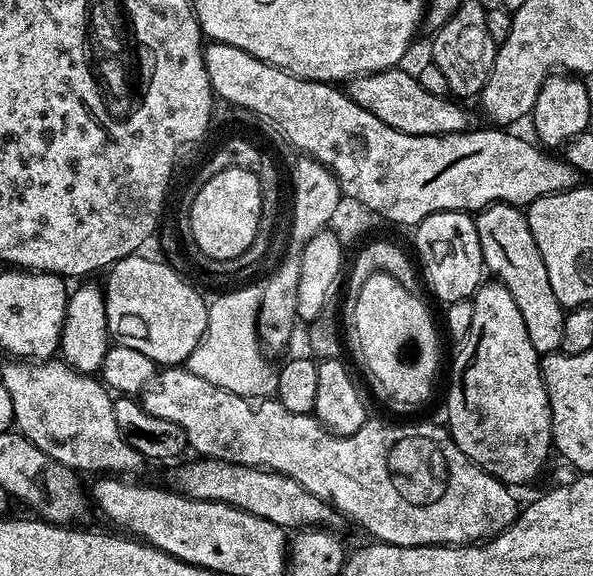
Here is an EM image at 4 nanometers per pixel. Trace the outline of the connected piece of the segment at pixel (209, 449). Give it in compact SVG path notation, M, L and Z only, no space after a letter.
M189 367L162 368L154 376L148 389L140 394L139 400L142 407L151 415L155 415L159 419L167 419L171 423L183 427L188 448L197 452L194 454L211 461L226 461L255 469L269 469L273 473L287 475L291 479L295 479L295 483L299 483L307 491L311 491L311 495L315 495L326 501L328 505L333 506L342 518L350 517L359 528L366 529L373 536L370 538L377 543L387 545L471 545L487 541L490 537L498 537L504 529L511 527L511 523L519 512L519 504L517 505L516 499L513 498L514 490L497 477L491 476L486 469L480 469L467 455L463 455L463 451L459 451L459 447L453 442L449 430L444 424L432 425L429 421L421 421L418 425L388 425L385 421L369 419L366 420L363 427L359 427L359 431L353 433L352 437L340 437L337 433L329 432L316 417L308 413L287 411L287 407L283 407L275 399L254 399L233 394L223 387L217 387L215 383L207 383L207 379L195 375L192 368Z

